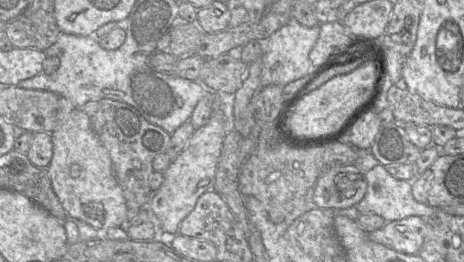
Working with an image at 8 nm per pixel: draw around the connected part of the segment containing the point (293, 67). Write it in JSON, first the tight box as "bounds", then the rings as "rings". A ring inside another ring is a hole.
{"bounds":[261,18,320,86],"rings":[[[291,18],[287,24],[275,31],[266,41],[263,42],[263,53],[261,56],[262,86],[271,84],[286,84],[301,77],[307,76],[312,70],[309,54],[318,40],[320,26],[306,27],[300,24],[295,18]]]}

